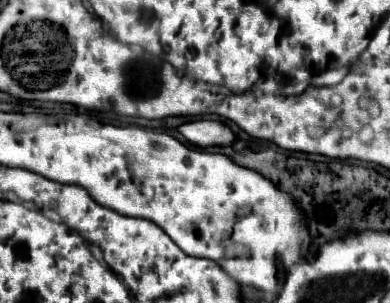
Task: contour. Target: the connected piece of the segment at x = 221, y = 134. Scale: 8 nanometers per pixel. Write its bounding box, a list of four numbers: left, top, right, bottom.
[176,120,234,148]

